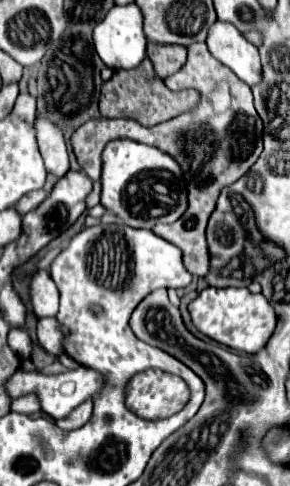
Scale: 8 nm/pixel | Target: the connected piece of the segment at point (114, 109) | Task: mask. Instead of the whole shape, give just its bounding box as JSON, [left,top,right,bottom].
[100,59,198,127]

